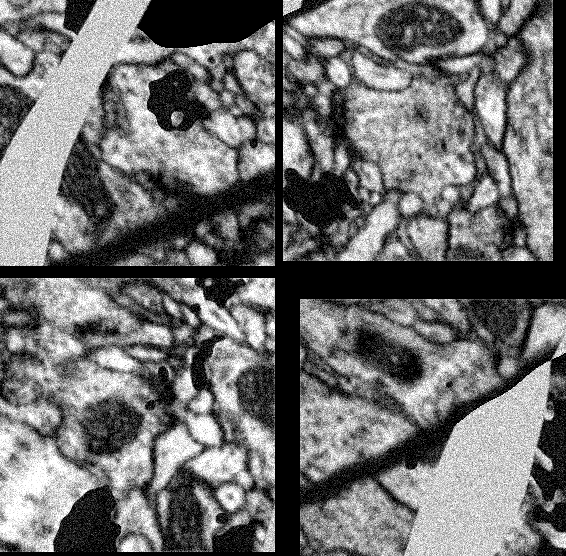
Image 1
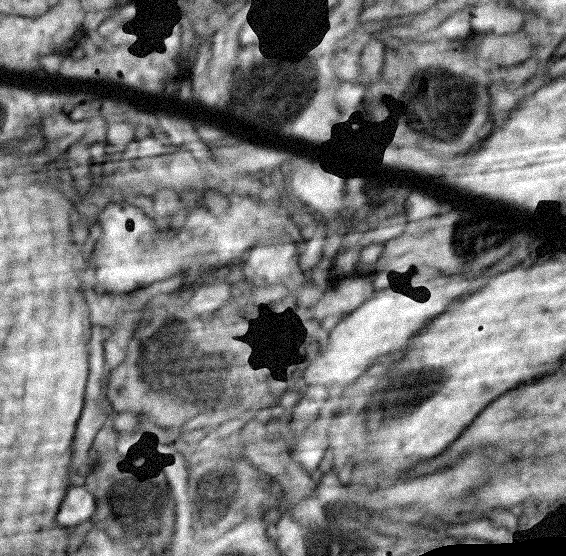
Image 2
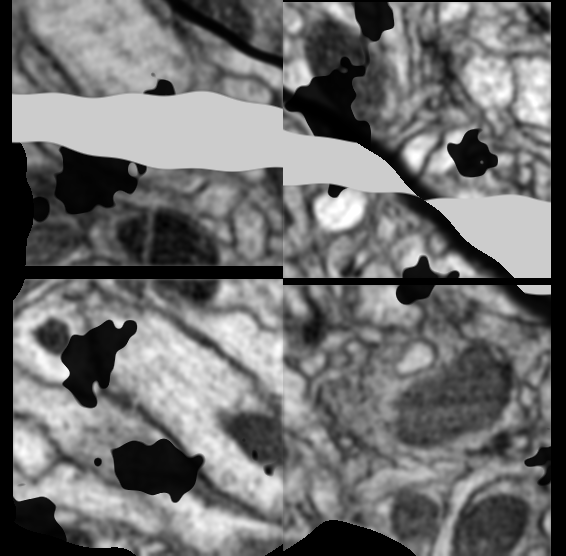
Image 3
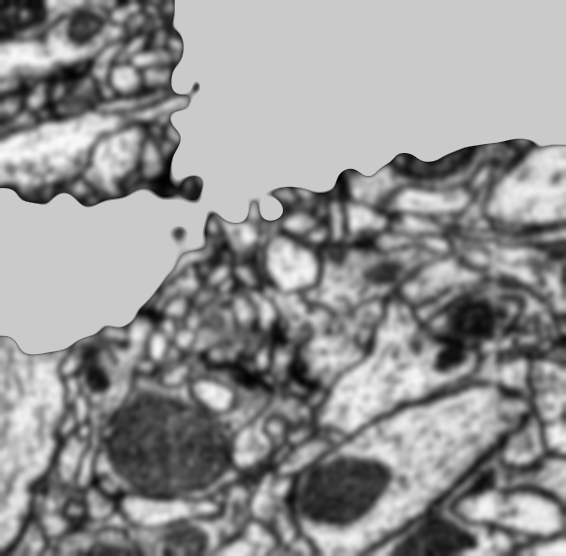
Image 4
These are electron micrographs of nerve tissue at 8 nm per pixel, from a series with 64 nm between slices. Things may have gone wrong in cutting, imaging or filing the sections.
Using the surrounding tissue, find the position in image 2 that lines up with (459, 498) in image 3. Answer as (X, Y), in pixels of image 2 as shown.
(176, 472)

